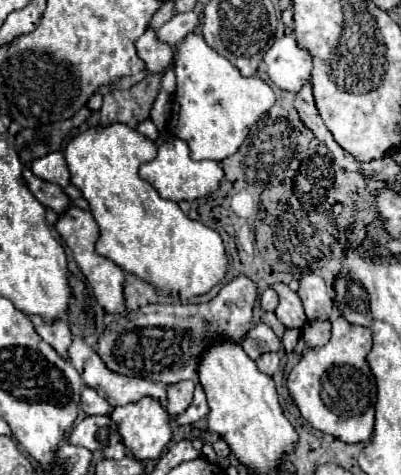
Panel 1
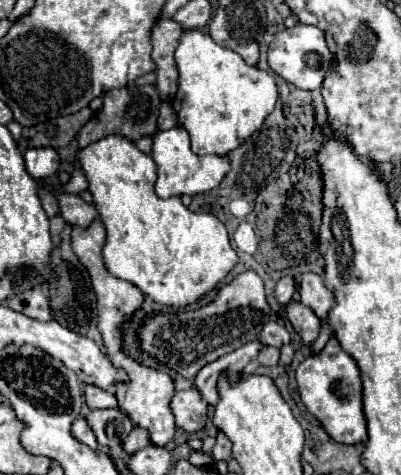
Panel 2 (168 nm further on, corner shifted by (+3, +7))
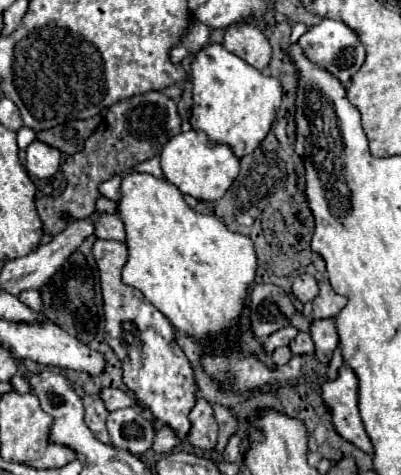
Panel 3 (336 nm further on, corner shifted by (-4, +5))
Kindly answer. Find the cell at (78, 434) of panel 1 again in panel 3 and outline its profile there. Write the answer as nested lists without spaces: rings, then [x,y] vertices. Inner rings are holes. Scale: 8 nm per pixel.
[[[122,408],[108,414],[106,428],[112,440],[112,446],[128,450],[132,454],[142,454],[152,444],[154,426],[142,418],[134,408]]]

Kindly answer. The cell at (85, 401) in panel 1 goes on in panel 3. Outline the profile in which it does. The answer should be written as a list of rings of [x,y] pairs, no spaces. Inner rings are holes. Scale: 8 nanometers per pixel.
[[[104,388],[100,392],[100,398],[106,406],[106,410],[118,410],[118,408],[126,408],[126,406],[132,406],[132,398],[122,392],[122,390],[116,390],[116,388]]]

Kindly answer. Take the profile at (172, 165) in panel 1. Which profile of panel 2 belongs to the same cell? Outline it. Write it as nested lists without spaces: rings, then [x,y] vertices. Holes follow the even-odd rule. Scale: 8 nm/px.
[[[175,126],[171,130],[161,130],[153,136],[153,152],[151,158],[157,164],[157,184],[155,190],[161,198],[171,198],[171,196],[195,196],[209,192],[219,186],[219,182],[225,178],[229,172],[229,160],[225,156],[199,156],[191,150],[189,144],[189,134],[183,126]]]

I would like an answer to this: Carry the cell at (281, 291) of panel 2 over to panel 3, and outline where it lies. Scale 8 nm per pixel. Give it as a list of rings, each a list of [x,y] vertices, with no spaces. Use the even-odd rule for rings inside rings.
[[[302,274],[294,280],[292,284],[292,294],[300,300],[300,302],[310,302],[316,294],[318,294],[318,286],[316,280],[310,274]]]

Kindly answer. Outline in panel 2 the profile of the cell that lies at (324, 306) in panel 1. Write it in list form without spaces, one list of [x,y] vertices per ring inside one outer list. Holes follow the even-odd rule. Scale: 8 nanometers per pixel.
[[[311,272],[303,274],[299,292],[301,292],[301,304],[311,308],[321,320],[327,320],[327,314],[335,304],[335,296],[325,288],[323,278]]]

